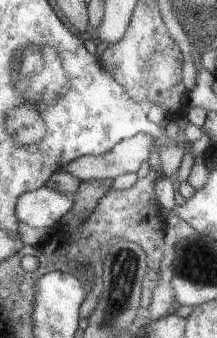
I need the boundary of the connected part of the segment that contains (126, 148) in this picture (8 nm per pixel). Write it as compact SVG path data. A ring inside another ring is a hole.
M140 132L132 138L122 140L112 151L102 155L86 155L68 163L64 168L81 181L116 179L125 173L136 173L144 161L148 161L152 146L158 145L148 134Z

